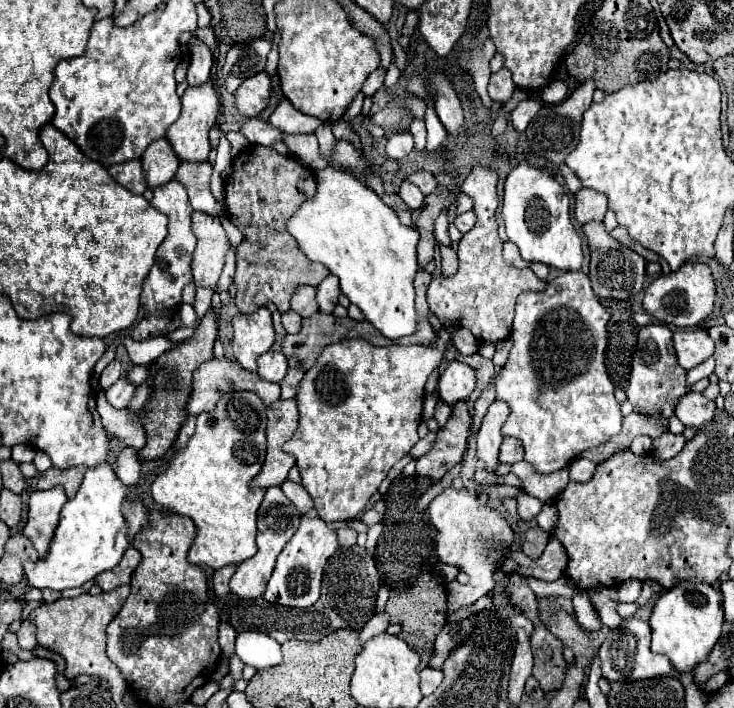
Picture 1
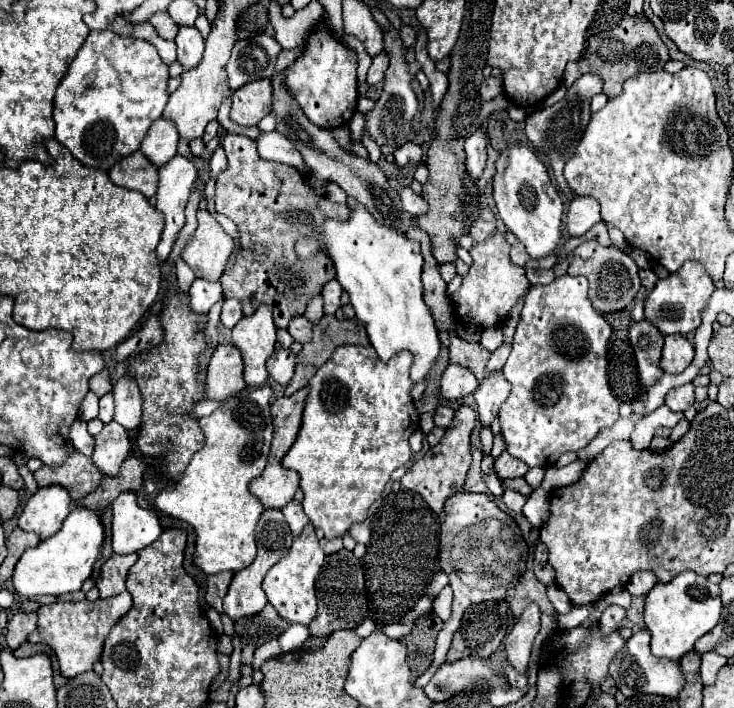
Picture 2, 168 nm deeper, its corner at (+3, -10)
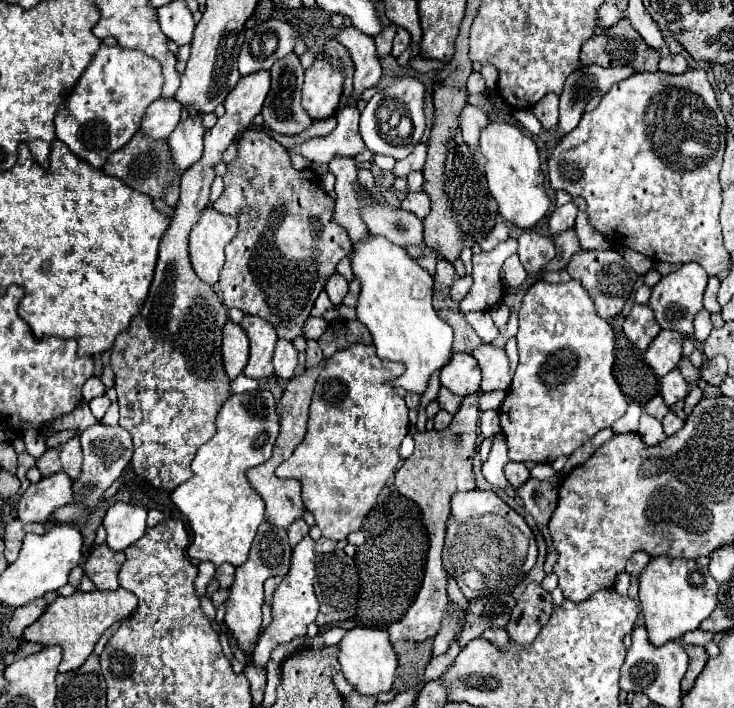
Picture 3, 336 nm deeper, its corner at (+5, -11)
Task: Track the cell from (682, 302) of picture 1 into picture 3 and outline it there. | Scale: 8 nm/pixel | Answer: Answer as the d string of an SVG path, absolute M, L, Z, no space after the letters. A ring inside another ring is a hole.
M688 262L688 264L680 266L676 272L664 276L652 288L652 296L650 296L650 302L648 302L648 306L654 310L656 322L664 330L676 330L684 336L692 336L692 332L694 332L692 322L694 322L696 314L702 310L702 296L704 296L706 284L708 284L708 274L696 262Z

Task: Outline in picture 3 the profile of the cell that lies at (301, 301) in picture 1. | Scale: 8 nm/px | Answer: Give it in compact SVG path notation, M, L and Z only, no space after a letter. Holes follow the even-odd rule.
M320 292L320 296L316 298L316 302L314 302L314 308L312 308L312 316L322 316L326 310L330 310L332 308L332 304L330 304L330 300L328 300L328 296L326 296L326 292Z

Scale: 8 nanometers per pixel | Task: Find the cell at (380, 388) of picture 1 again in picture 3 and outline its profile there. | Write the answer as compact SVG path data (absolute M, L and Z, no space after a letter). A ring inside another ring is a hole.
M350 344L346 350L336 352L326 360L310 404L308 430L294 454L276 468L278 478L296 478L302 484L302 502L312 512L324 538L344 540L350 532L356 532L368 512L374 508L380 490L394 474L400 462L400 444L408 434L408 406L402 396L394 392L392 378L402 376L404 364L384 362L376 356L374 344Z

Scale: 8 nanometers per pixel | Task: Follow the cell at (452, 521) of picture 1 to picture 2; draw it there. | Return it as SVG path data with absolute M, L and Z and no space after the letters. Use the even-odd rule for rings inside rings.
M456 493L444 505L444 523L440 531L440 569L450 577L450 587L454 589L452 617L444 623L438 633L434 647L434 667L440 667L446 661L450 649L450 639L460 627L462 615L470 605L506 599L510 591L518 585L520 577L526 571L528 545L522 537L516 521L502 511L490 495L486 493Z

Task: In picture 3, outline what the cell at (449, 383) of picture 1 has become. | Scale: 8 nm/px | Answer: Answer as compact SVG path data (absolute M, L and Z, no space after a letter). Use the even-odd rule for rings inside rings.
M452 354L452 360L442 368L440 372L440 384L444 388L448 388L450 392L458 394L458 396L470 396L474 392L478 392L478 386L480 386L480 368L476 364L476 360L470 356L470 354Z

